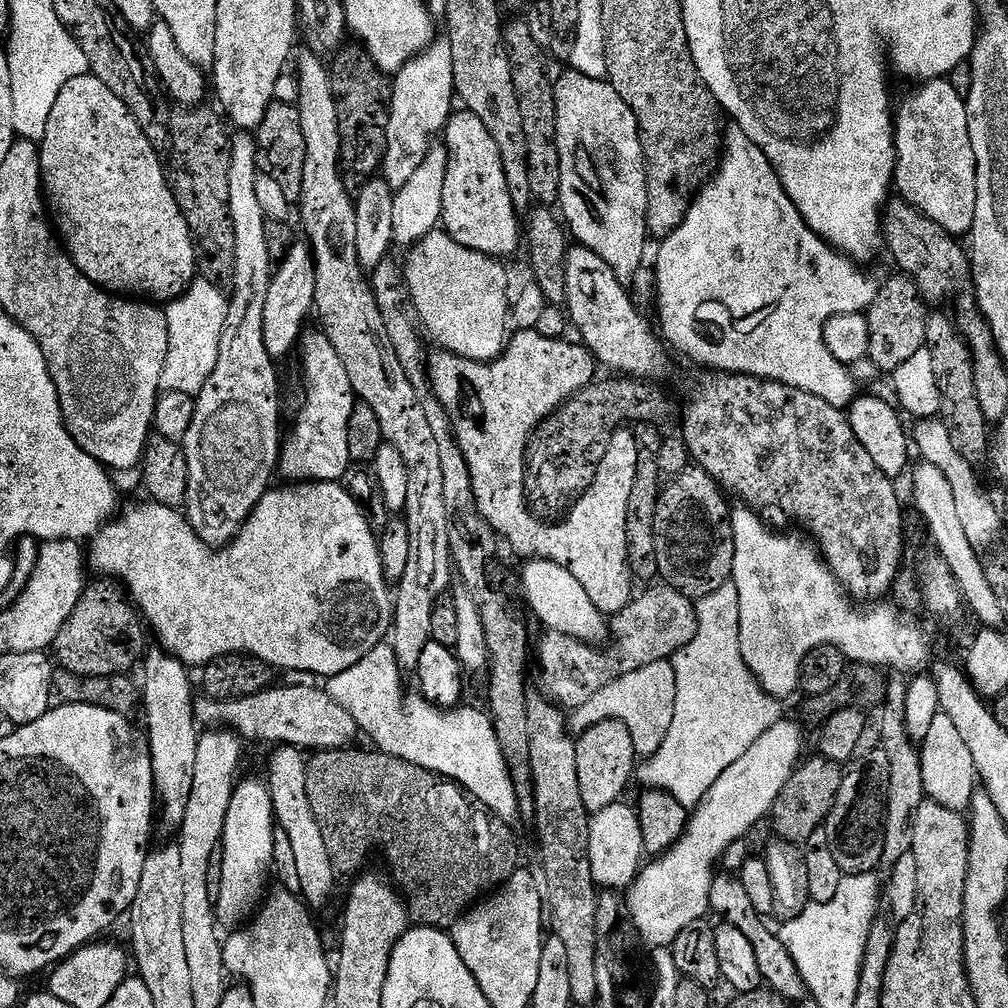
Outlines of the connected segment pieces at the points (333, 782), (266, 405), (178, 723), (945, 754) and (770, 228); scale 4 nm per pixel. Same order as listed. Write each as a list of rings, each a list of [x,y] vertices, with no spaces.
[[[349,746],[343,750],[320,750],[313,755],[316,756],[313,760],[311,757],[307,761],[306,798],[310,798],[310,810],[314,810],[314,818],[318,818],[318,826],[322,826],[322,838],[326,838],[326,850],[330,850],[332,866],[341,877],[355,877],[365,867],[363,864],[368,860],[368,847],[371,844],[377,844],[378,847],[384,848],[389,862],[392,863],[393,870],[396,871],[394,880],[402,889],[404,902],[408,906],[409,921],[413,925],[422,928],[451,929],[452,925],[469,908],[473,907],[481,897],[495,892],[497,888],[503,886],[516,873],[517,868],[521,867],[520,844],[516,841],[515,834],[512,833],[513,825],[492,815],[485,804],[478,802],[478,798],[474,798],[465,788],[461,788],[459,784],[453,784],[451,780],[445,780],[438,773],[422,770],[422,766],[414,766],[397,756],[387,756],[385,752],[379,750],[371,751],[359,752],[356,746]]]
[[[236,134],[231,137],[232,157],[230,158],[230,218],[234,226],[234,266],[230,277],[232,292],[228,302],[228,313],[226,314],[226,326],[222,330],[222,342],[218,346],[218,364],[214,366],[214,374],[206,378],[206,386],[202,386],[200,392],[195,393],[194,399],[196,409],[194,418],[190,422],[190,430],[186,430],[186,438],[182,441],[184,450],[184,461],[188,471],[188,490],[186,493],[186,515],[188,524],[206,542],[213,548],[223,548],[240,533],[242,527],[250,518],[250,514],[258,506],[262,497],[270,491],[270,485],[273,483],[272,475],[275,477],[280,463],[280,450],[282,447],[282,435],[280,436],[280,380],[276,377],[277,361],[272,359],[270,354],[266,354],[266,341],[262,338],[262,313],[266,310],[266,294],[270,290],[270,282],[274,271],[274,262],[270,258],[270,250],[266,250],[266,217],[262,206],[258,203],[258,186],[256,178],[258,169],[256,167],[256,137],[252,134]]]
[[[163,650],[155,651],[149,651],[142,664],[145,676],[144,684],[142,680],[142,713],[148,719],[146,739],[152,755],[158,804],[164,807],[165,822],[176,830],[186,818],[186,802],[190,802],[190,790],[194,787],[194,754],[200,736],[189,669],[178,657],[169,656]]]
[[[942,714],[936,716],[918,751],[925,797],[950,810],[963,813],[972,803],[972,795],[978,788],[978,777],[974,766],[974,754],[970,754],[966,741],[958,735],[954,722],[950,722],[950,718]]]
[[[732,126],[727,129],[726,143],[722,149],[722,155],[720,163],[712,177],[703,188],[700,189],[698,195],[693,199],[692,203],[688,206],[688,213],[686,218],[682,222],[682,226],[678,226],[678,230],[674,230],[674,234],[670,234],[659,245],[660,253],[656,256],[656,296],[660,299],[660,324],[658,323],[659,331],[662,333],[663,339],[667,341],[673,349],[677,348],[684,356],[689,356],[696,364],[705,364],[705,369],[715,370],[718,372],[730,372],[733,374],[739,374],[742,376],[757,376],[759,380],[773,380],[779,384],[785,384],[786,386],[794,386],[794,390],[806,390],[806,394],[814,394],[814,398],[822,398],[822,402],[830,402],[830,406],[839,408],[841,410],[847,409],[848,405],[856,399],[858,395],[858,385],[853,378],[849,365],[838,362],[838,358],[834,358],[834,354],[830,354],[830,350],[826,350],[824,345],[824,327],[826,322],[830,318],[834,318],[838,314],[854,314],[855,312],[866,313],[871,303],[874,302],[874,298],[877,292],[877,285],[872,284],[872,280],[864,272],[859,272],[857,265],[853,263],[849,257],[845,256],[842,252],[837,252],[828,241],[822,239],[820,235],[814,230],[810,230],[808,223],[802,218],[802,214],[798,214],[798,210],[794,206],[794,202],[790,202],[790,198],[786,194],[786,190],[782,186],[782,182],[778,178],[778,174],[770,166],[770,162],[766,158],[766,154],[762,154],[762,150],[758,150],[758,146],[754,146],[754,142],[750,142],[750,138],[742,129]]]

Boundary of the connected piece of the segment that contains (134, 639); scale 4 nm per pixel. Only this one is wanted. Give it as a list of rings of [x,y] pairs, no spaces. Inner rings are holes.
[[[96,578],[78,598],[78,606],[58,630],[54,660],[60,668],[83,676],[123,676],[141,663],[145,655],[146,624],[123,584],[112,578]]]

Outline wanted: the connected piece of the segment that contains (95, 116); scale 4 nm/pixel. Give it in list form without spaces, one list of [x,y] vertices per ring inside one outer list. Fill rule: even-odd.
[[[89,74],[70,78],[70,82],[66,82],[62,86],[62,90],[50,110],[50,118],[46,122],[46,134],[38,141],[38,147],[40,150],[40,181],[44,183],[46,204],[50,209],[51,219],[58,229],[59,239],[66,245],[66,251],[78,266],[78,270],[82,270],[82,274],[86,274],[86,278],[90,278],[90,282],[94,282],[106,292],[123,294],[128,298],[143,298],[148,302],[177,300],[198,276],[196,246],[192,243],[192,231],[188,229],[184,211],[180,209],[174,198],[165,165],[164,168],[160,165],[161,153],[146,138],[146,134],[142,134],[138,122],[134,122],[130,110],[126,110],[126,106],[122,102],[122,98],[118,98],[118,94],[114,94],[114,90],[110,90],[110,86],[106,86],[106,82],[102,82],[97,76]]]

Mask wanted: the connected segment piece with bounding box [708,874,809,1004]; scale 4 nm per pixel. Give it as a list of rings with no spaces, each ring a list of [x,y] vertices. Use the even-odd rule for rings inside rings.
[[[720,874],[712,881],[712,889],[710,890],[709,909],[713,913],[717,912],[719,919],[725,924],[737,927],[743,936],[749,940],[758,968],[763,979],[763,983],[773,992],[779,994],[784,1000],[795,1004],[803,999],[806,1000],[808,988],[802,981],[802,976],[798,972],[798,966],[795,965],[790,952],[786,950],[786,946],[781,942],[779,935],[766,926],[765,917],[758,914],[758,910],[754,910],[754,906],[750,903],[750,898],[746,895],[746,889],[743,888],[739,875],[736,874]]]

